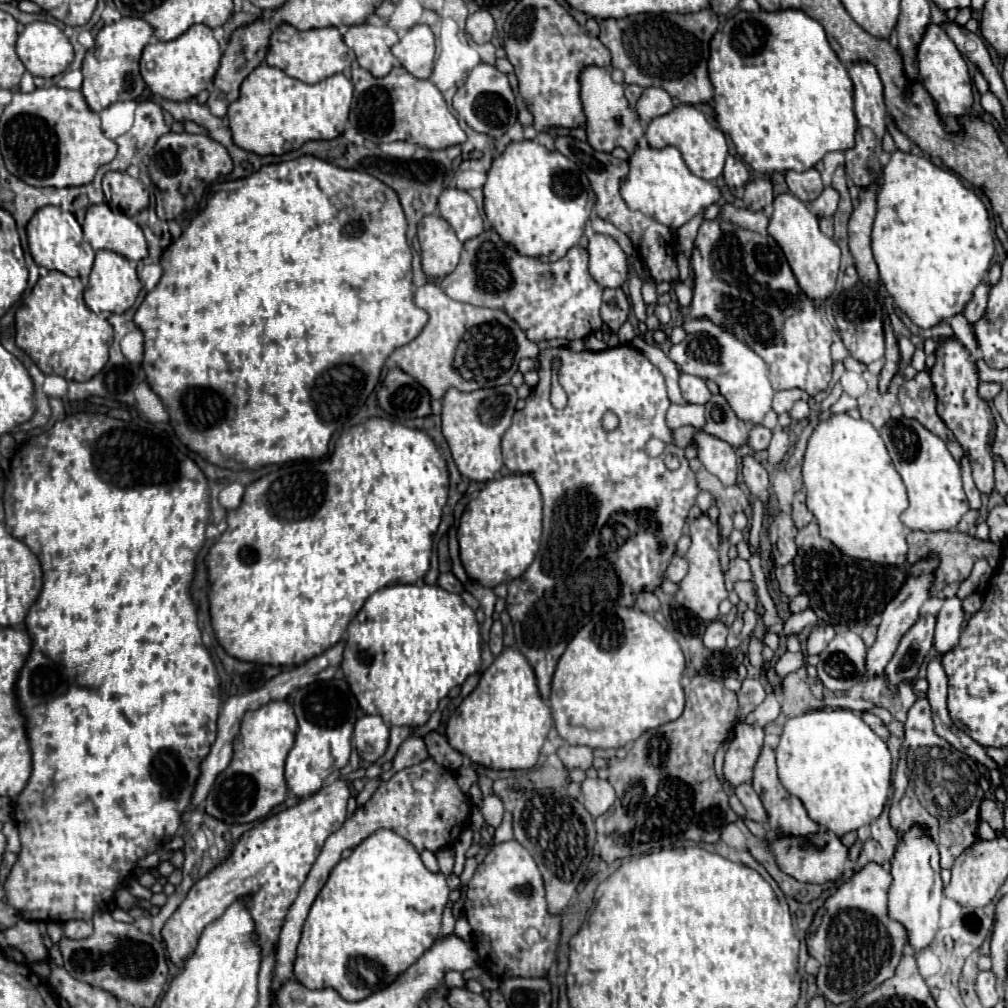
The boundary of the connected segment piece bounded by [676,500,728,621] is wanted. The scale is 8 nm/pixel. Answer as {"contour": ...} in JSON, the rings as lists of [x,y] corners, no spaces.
{"contour":[[[712,501],[712,506],[707,512],[704,512],[700,519],[690,523],[690,535],[692,535],[692,545],[688,549],[688,553],[684,555],[690,569],[688,575],[680,581],[680,591],[676,595],[678,603],[684,605],[686,609],[690,609],[692,613],[696,613],[702,619],[714,621],[718,619],[720,611],[720,603],[728,597],[724,579],[722,579],[722,569],[720,569],[719,547],[720,547],[720,533],[718,525],[719,511],[716,507],[715,501]]]}

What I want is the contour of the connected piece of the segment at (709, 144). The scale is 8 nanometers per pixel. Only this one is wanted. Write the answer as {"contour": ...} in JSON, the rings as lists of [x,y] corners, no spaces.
{"contour":[[[678,105],[670,113],[652,119],[650,125],[646,127],[646,139],[648,139],[650,147],[656,147],[656,149],[666,147],[666,145],[674,145],[682,153],[688,169],[700,179],[714,181],[714,179],[718,179],[722,175],[724,159],[728,155],[726,137],[694,105]]]}

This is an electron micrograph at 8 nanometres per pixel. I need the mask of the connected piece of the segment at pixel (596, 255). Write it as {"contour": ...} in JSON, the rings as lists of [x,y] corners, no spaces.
{"contour":[[[592,235],[590,245],[590,275],[602,287],[622,287],[628,281],[628,255],[610,235]]]}

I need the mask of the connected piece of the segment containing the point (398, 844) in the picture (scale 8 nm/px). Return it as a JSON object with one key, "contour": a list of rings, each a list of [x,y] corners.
{"contour":[[[388,829],[376,831],[330,871],[328,881],[312,903],[298,943],[294,977],[308,989],[330,987],[346,1001],[366,999],[370,993],[390,985],[400,971],[406,971],[434,945],[440,935],[448,893],[444,875],[430,873],[408,841]]]}

